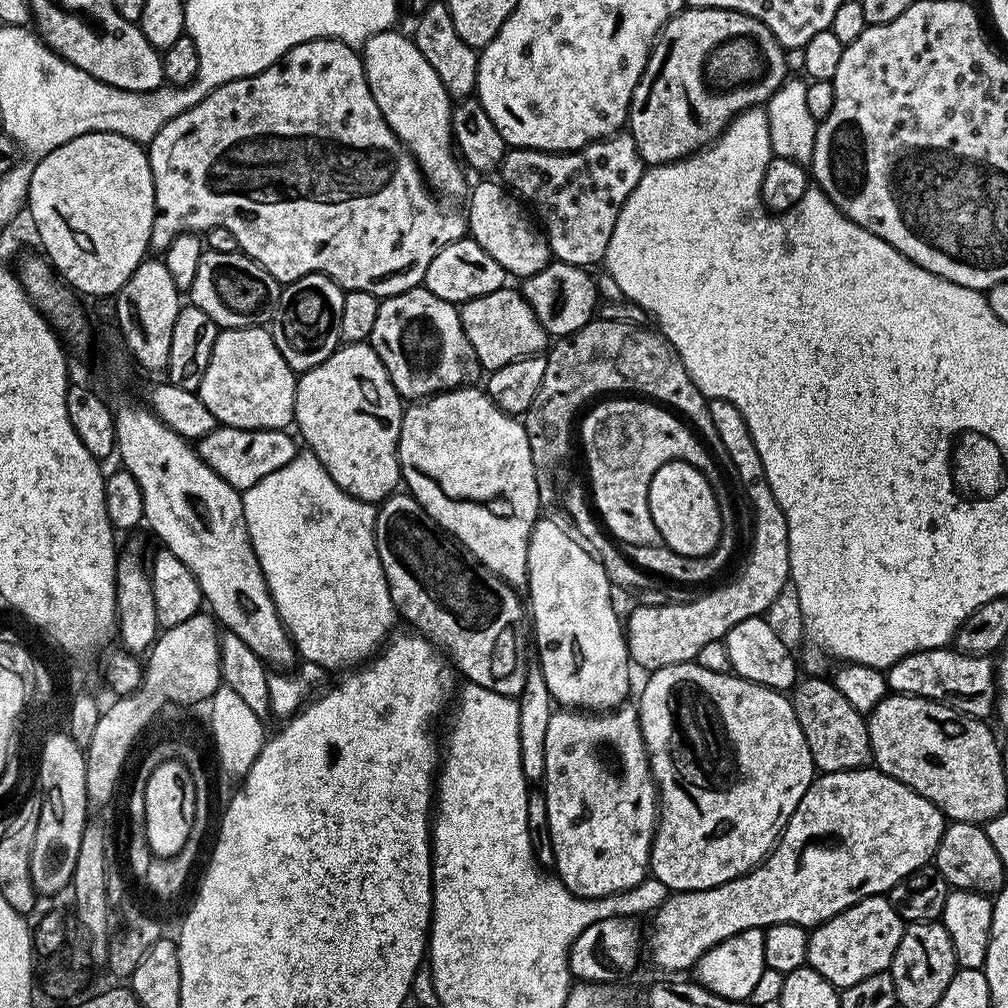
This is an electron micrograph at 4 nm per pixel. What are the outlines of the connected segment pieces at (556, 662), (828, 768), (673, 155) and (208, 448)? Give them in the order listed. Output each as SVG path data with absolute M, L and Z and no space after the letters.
M537 519L530 534L530 542L528 543L528 586L526 589L526 600L530 605L530 628L531 631L532 628L536 631L536 652L540 655L538 665L541 668L542 674L545 676L546 686L549 688L549 697L555 703L556 700L560 703L557 705L563 706L568 710L615 710L627 701L624 699L628 696L628 668L630 669L630 657L628 654L626 628L622 623L622 616L616 613L616 608L612 605L614 585L608 579L608 575L603 566L593 556L586 554L586 550L582 550L582 546L578 546L578 542L574 542L572 533L560 528L559 519L544 519Z
M808 676L803 680L804 677L791 689L790 699L817 769L825 773L869 767L873 759L865 713L854 710L854 706L846 702L846 694L842 694L831 679Z
M685 7L677 16L672 16L667 22L660 35L656 37L656 43L652 45L652 53L648 56L646 66L642 70L642 78L638 78L638 86L634 86L634 94L628 111L627 131L634 138L634 146L638 146L638 154L644 159L645 165L655 166L669 164L675 160L682 160L686 156L707 148L725 128L728 123L736 119L740 113L748 108L759 109L767 105L768 100L783 86L789 70L784 57L785 48L776 41L774 34L758 18L747 16L734 10L722 10L721 8L689 8Z
M217 426L214 431L206 434L198 441L198 451L202 462L206 462L206 466L210 466L210 470L214 470L214 474L218 474L226 483L234 486L237 490L243 490L254 486L262 478L266 478L266 474L274 474L274 470L282 470L282 466L286 466L286 462L290 462L296 457L298 451L297 437L295 435L292 437L290 433L291 431L278 428L274 430L250 430L249 428Z

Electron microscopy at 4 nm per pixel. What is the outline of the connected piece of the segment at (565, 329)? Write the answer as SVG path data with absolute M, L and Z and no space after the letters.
M553 259L542 270L538 270L538 274L523 277L522 291L526 302L549 337L569 336L594 319L598 308L597 281L590 273L588 268Z

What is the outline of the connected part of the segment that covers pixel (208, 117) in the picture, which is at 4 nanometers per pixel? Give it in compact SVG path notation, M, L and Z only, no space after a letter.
M340 40L302 42L256 76L247 76L218 86L218 90L202 98L198 106L186 110L186 114L178 114L174 122L166 122L152 143L147 145L146 151L154 178L156 199L151 247L155 251L157 248L157 253L163 254L170 242L174 242L174 238L184 232L206 234L212 228L225 228L234 234L237 249L256 260L282 286L306 274L321 272L350 292L365 292L377 298L397 296L411 288L421 287L426 270L430 270L430 262L434 262L434 254L438 254L438 250L442 250L452 240L465 239L468 232L467 219L461 213L459 216L454 209L447 208L443 204L445 201L434 195L420 175L420 167L414 157L394 134L394 130L390 130L386 118L382 118L382 110L378 110L378 102L374 102L374 94L370 94L370 86L366 82L361 53L353 45L343 44Z

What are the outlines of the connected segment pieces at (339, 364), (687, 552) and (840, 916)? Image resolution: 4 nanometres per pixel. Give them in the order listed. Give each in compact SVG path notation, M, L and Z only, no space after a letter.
M365 342L363 344L344 344L343 346L336 349L334 354L330 354L330 358L326 358L326 362L322 362L318 366L314 366L309 370L309 372L301 372L299 373L297 382L296 382L296 414L294 417L295 427L300 427L299 435L302 437L304 435L304 440L307 447L314 453L314 455L318 458L318 462L322 462L322 466L326 470L326 474L330 474L330 478L334 478L334 482L338 486L342 486L342 490L346 490L350 495L354 498L358 498L359 500L367 500L369 502L383 502L388 499L389 496L393 495L397 491L398 485L401 483L402 477L400 475L400 459L398 458L398 438L400 437L400 427L402 426L402 418L404 417L404 409L405 405L402 403L402 398L398 394L398 390L394 386L394 382L390 382L390 374L386 370L386 366L382 366L382 358L378 358L378 354L375 350L373 350L371 343Z
M681 460L662 466L654 478L650 478L648 501L650 518L654 518L654 526L658 526L663 547L683 556L705 556L718 546L718 538L722 534L720 503L699 468Z
M867 896L809 931L807 967L822 974L837 990L854 986L854 982L862 982L862 978L870 978L870 974L891 969L905 927L905 921L887 898Z

